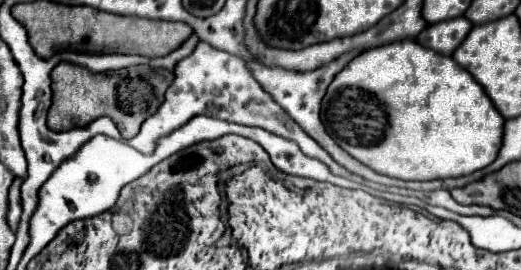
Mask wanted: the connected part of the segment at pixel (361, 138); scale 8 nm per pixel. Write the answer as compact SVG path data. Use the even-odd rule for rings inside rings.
M417 41L389 43L389 45L383 45L383 47L363 51L355 59L351 59L335 75L335 79L327 87L327 93L325 93L323 103L321 103L321 121L327 129L327 133L335 139L335 143L341 149L345 149L351 157L355 157L357 161L361 161L363 165L371 167L373 171L377 171L381 175L389 175L389 177L397 177L397 179L405 179L405 181L433 181L433 179L461 177L461 175L469 175L469 173L473 173L481 167L487 167L493 159L497 159L497 147L501 147L501 127L505 123L505 119L501 119L497 115L497 109L493 107L491 99L485 95L483 87L465 69L461 69L453 61L453 57L445 57L445 55L433 51L433 49L425 49Z

